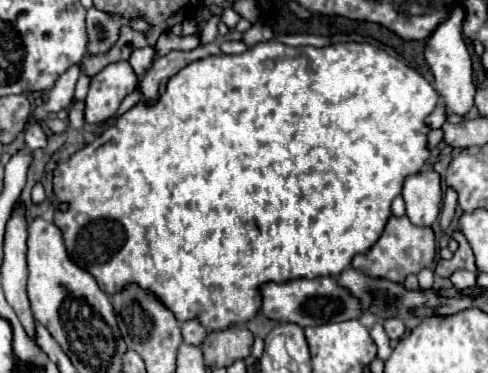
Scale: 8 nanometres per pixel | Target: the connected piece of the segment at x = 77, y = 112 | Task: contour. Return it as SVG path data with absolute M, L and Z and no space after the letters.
M75 101L75 105L69 109L69 127L81 131L85 125L85 119L83 119L83 103L81 101Z

